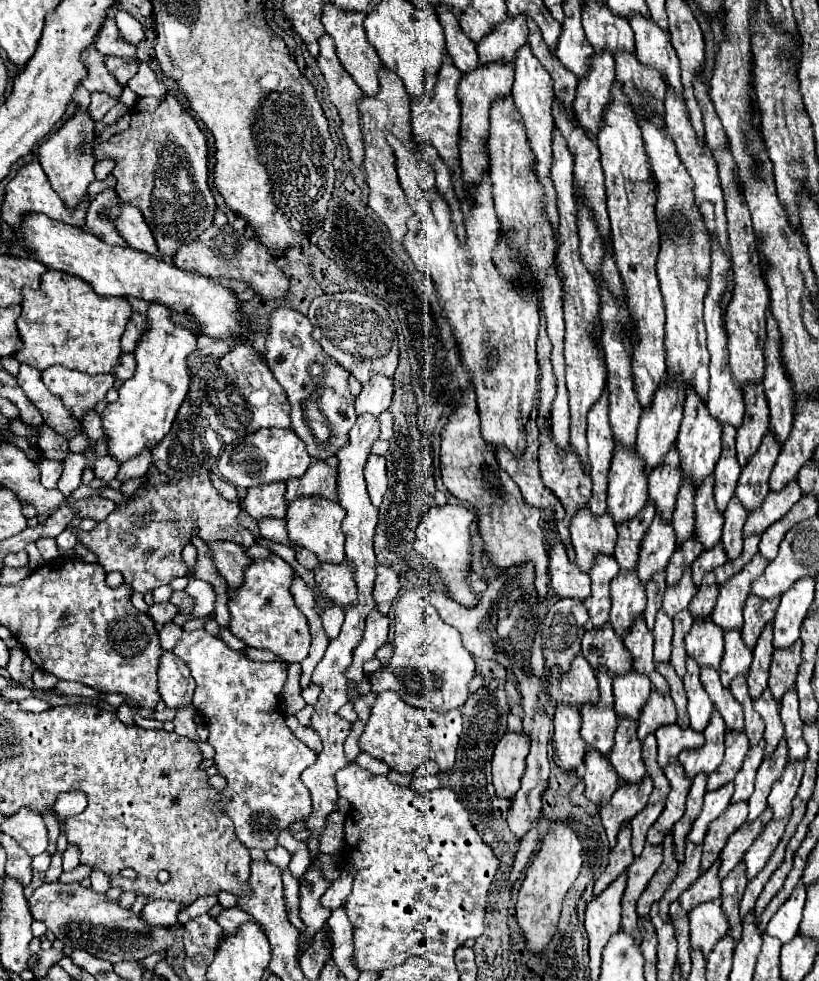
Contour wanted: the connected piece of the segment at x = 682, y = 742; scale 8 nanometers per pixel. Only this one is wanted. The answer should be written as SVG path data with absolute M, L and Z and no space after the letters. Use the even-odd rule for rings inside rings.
M677 722L671 726L661 726L657 732L657 742L659 742L659 766L665 768L669 762L673 762L681 750L685 748L699 748L705 742L703 732L691 730L691 728L681 728Z

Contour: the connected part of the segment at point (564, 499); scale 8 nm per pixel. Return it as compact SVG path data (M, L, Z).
M543 422L539 424L539 464L541 464L541 476L545 486L549 486L555 496L561 500L563 508L565 508L565 518L561 522L557 522L557 530L561 536L569 534L569 518L573 518L573 514L577 512L577 506L587 506L589 498L591 498L591 478L589 474L583 470L583 466L579 466L579 458L575 458L575 452L569 448L565 448L563 454L559 454L559 448L553 440L553 432L551 426L547 426L547 430L543 430Z

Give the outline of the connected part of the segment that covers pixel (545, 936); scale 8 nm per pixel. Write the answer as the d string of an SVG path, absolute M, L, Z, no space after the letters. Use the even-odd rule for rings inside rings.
M557 822L555 826L549 828L547 836L543 838L541 850L537 852L533 864L527 868L525 880L517 894L517 922L525 932L529 950L541 952L553 938L557 918L561 912L561 902L581 870L583 864L581 854L583 854L581 840L577 836L577 830L569 822Z

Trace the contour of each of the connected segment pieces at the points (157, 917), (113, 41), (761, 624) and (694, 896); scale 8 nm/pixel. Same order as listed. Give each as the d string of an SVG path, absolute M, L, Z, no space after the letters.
M149 902L153 918L143 918L149 924L175 924L181 910L187 906L179 906L177 902Z
M107 10L107 18L103 20L103 26L99 30L99 34L95 36L95 48L103 54L103 56L121 56L121 58L135 58L137 50L133 44L125 42L119 36L119 30L115 26L115 10Z
M749 594L747 602L745 602L745 622L743 622L743 640L749 648L755 646L761 630L765 628L767 622L773 622L775 610L779 606L779 598L769 598L769 600L759 600L755 594Z
M719 860L715 862L715 866L701 872L701 876L679 896L679 904L687 912L691 908L695 908L697 904L701 904L701 902L715 900L721 894L721 880L717 876L717 870L719 870Z

